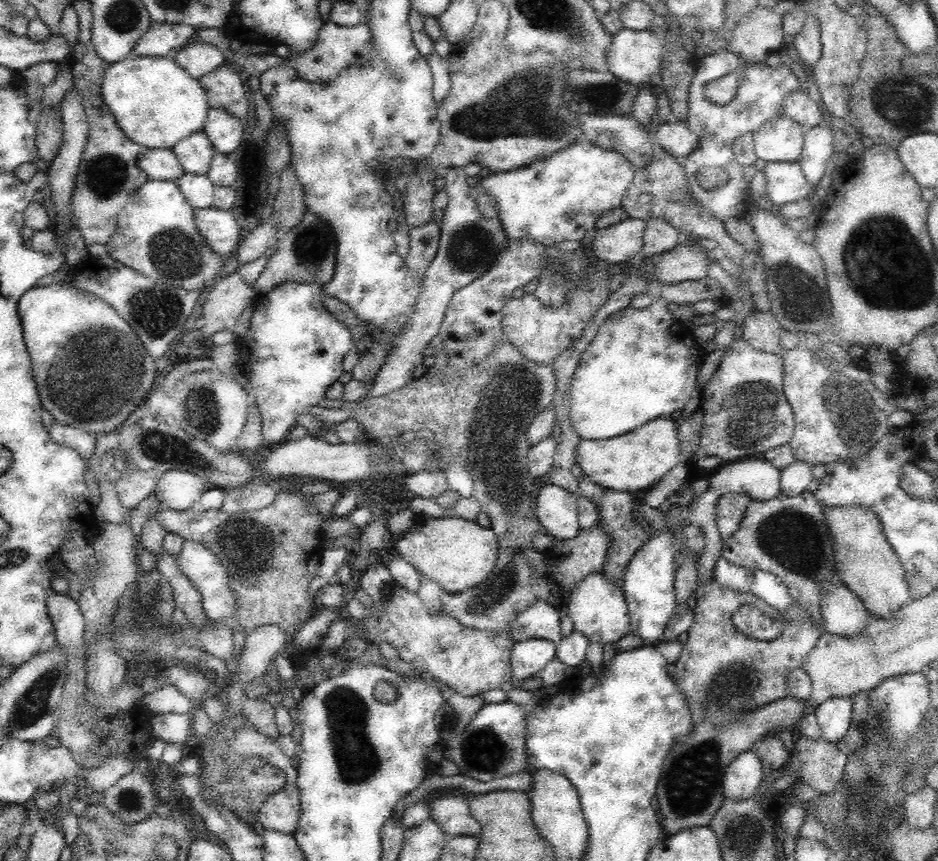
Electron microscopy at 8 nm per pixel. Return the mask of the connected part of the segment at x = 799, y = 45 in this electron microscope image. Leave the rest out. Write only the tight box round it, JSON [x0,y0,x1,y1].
[793,15,822,70]

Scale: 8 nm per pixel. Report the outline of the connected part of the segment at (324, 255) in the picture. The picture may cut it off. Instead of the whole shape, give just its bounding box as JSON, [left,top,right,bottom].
[251,211,336,294]

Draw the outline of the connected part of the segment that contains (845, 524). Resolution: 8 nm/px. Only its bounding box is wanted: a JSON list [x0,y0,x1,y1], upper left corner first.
[824,506,914,618]

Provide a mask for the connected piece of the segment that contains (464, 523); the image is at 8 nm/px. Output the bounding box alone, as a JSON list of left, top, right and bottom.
[393,513,499,592]

